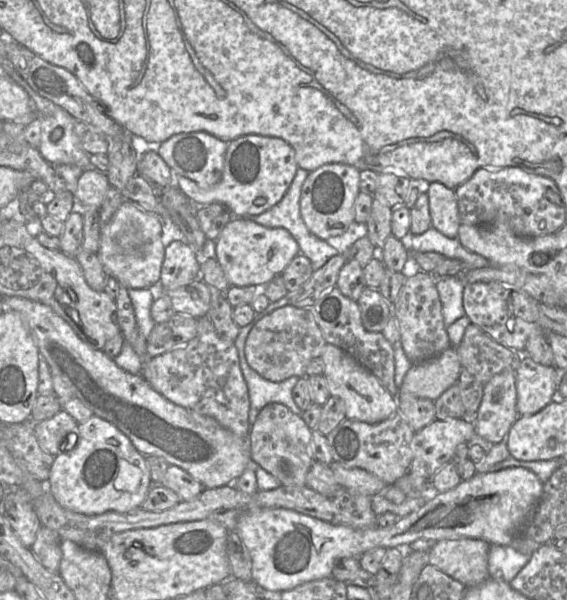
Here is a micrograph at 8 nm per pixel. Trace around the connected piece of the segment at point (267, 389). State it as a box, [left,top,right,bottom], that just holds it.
[234,297,303,427]

